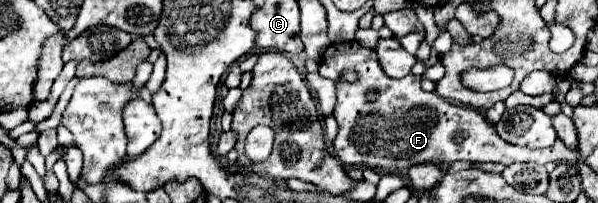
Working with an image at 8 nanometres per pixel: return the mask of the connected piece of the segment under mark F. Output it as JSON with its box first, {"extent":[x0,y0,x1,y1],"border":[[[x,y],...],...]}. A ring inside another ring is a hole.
{"extent":[319,41,579,173],"border":[[[357,41],[329,45],[321,59],[319,75],[331,79],[337,87],[333,117],[339,123],[339,133],[333,141],[333,153],[347,167],[401,173],[421,163],[447,165],[453,161],[493,161],[509,165],[515,161],[533,161],[545,165],[549,161],[565,161],[575,165],[579,159],[579,153],[565,147],[559,139],[547,149],[525,149],[505,143],[497,135],[495,127],[475,109],[453,105],[437,93],[423,91],[419,75],[409,73],[403,79],[387,77],[377,61],[377,53]],[[345,71],[355,71],[357,81],[343,81],[341,75]],[[369,91],[375,91],[375,101],[367,99]]]}

